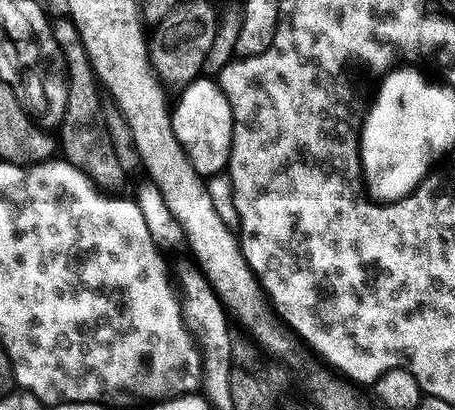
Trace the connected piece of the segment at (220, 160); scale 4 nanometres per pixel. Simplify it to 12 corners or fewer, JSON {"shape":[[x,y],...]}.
{"shape":[[214,79],[188,84],[171,125],[193,170],[222,173],[233,118]]}

